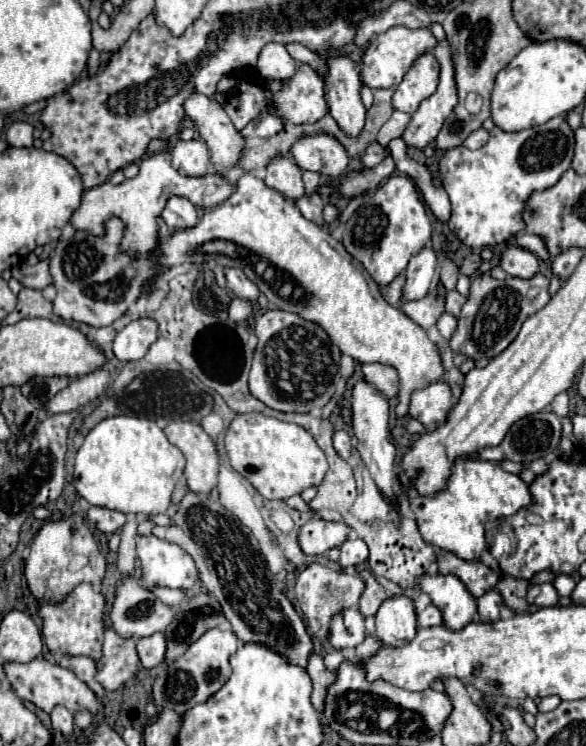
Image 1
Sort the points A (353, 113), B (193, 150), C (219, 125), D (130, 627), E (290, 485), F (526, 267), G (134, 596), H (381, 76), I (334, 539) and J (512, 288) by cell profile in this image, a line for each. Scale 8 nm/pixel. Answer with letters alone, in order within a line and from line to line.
A
B
C
D G
E
F
H
I
J

